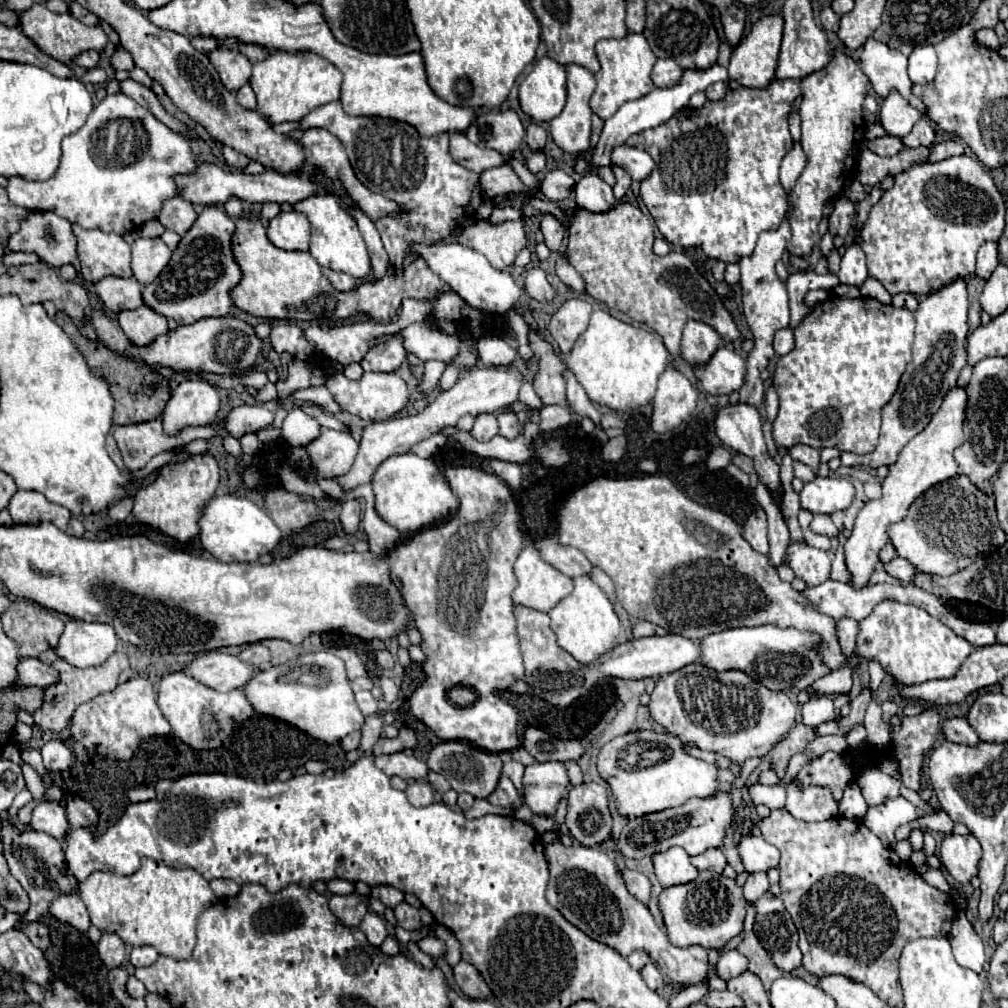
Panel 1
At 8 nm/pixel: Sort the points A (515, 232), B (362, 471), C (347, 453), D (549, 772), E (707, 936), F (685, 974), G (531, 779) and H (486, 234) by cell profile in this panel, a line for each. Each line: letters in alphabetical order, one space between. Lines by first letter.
A H
B
C
D G
E
F

